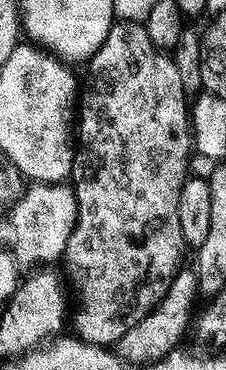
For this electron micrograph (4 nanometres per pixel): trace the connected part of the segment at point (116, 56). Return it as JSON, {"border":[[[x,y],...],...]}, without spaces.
{"border":[[[115,22],[111,27],[104,45],[95,55],[88,60],[90,72],[84,75],[84,86],[80,91],[80,102],[76,107],[76,154],[74,156],[74,169],[72,172],[72,186],[78,216],[76,225],[72,229],[72,237],[68,237],[65,260],[70,261],[78,279],[82,282],[82,310],[78,313],[77,338],[83,339],[86,343],[96,343],[100,347],[109,348],[117,344],[118,340],[132,329],[157,303],[162,300],[164,293],[172,285],[174,278],[178,276],[184,252],[182,234],[180,233],[180,189],[186,183],[188,172],[186,166],[190,163],[192,156],[192,132],[190,130],[190,113],[188,110],[188,92],[181,84],[180,73],[177,72],[173,58],[165,50],[152,43],[145,26],[140,23]]]}

